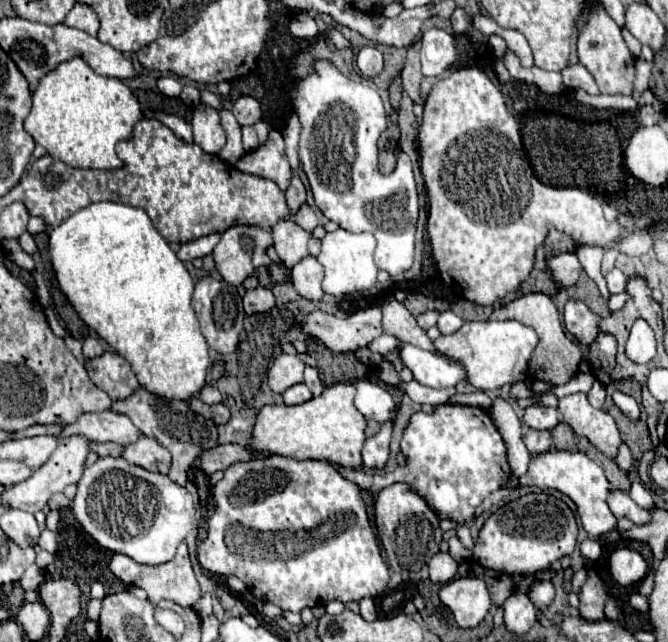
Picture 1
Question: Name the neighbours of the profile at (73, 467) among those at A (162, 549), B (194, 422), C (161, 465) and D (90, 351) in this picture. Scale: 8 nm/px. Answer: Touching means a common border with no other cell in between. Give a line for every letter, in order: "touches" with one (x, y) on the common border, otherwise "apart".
A: touches (81, 475)
B: apart
C: apart
D: apart

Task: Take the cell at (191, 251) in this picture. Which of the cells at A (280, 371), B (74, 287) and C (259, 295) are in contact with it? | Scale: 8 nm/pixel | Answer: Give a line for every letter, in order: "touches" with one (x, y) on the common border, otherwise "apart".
A: apart
B: touches (180, 259)
C: apart

